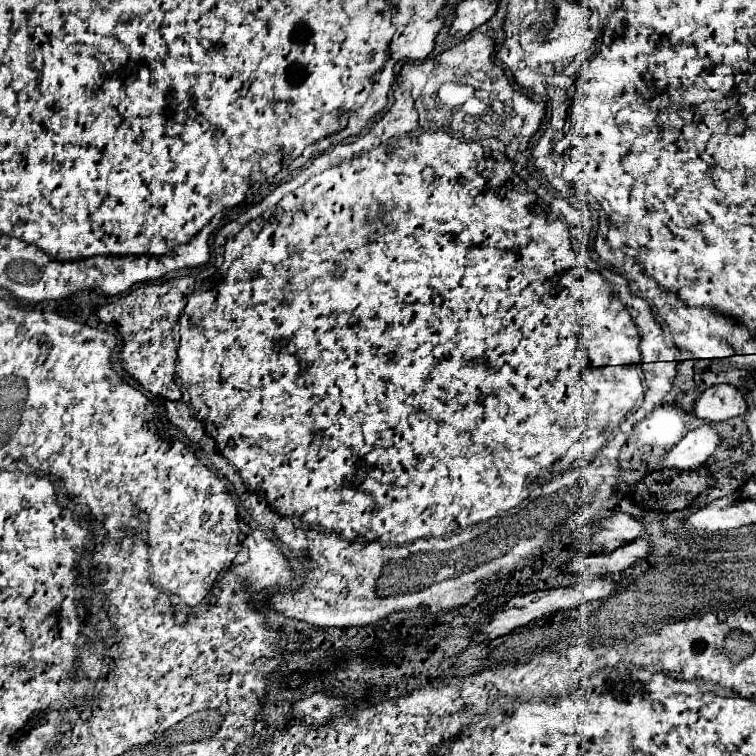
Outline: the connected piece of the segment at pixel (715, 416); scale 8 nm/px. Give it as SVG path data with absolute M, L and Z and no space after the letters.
M717 384L703 390L693 402L693 414L705 422L723 422L733 416L741 416L747 404L741 392L729 384Z

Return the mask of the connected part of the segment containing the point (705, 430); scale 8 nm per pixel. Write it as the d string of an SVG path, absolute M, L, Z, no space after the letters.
M711 424L695 428L665 454L661 466L673 470L695 470L717 450L719 440L721 438Z

